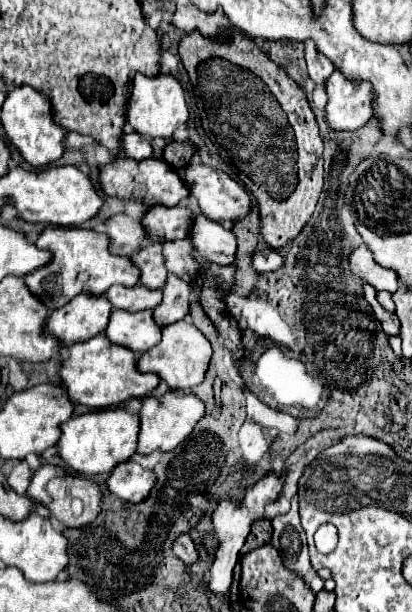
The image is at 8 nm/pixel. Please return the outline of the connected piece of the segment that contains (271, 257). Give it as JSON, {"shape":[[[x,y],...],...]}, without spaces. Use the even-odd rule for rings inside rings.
{"shape":[[[259,250],[253,254],[251,264],[257,272],[271,272],[277,270],[283,262],[283,256],[277,250]]]}

